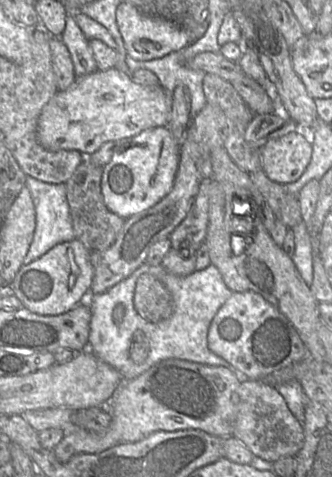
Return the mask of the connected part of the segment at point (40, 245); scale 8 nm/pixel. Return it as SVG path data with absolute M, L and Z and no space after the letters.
M26 176L25 186L27 186L31 192L36 211L36 228L34 238L27 255L23 260L23 264L28 265L46 254L57 244L74 240L76 235L67 200L66 183L46 183L31 176Z

